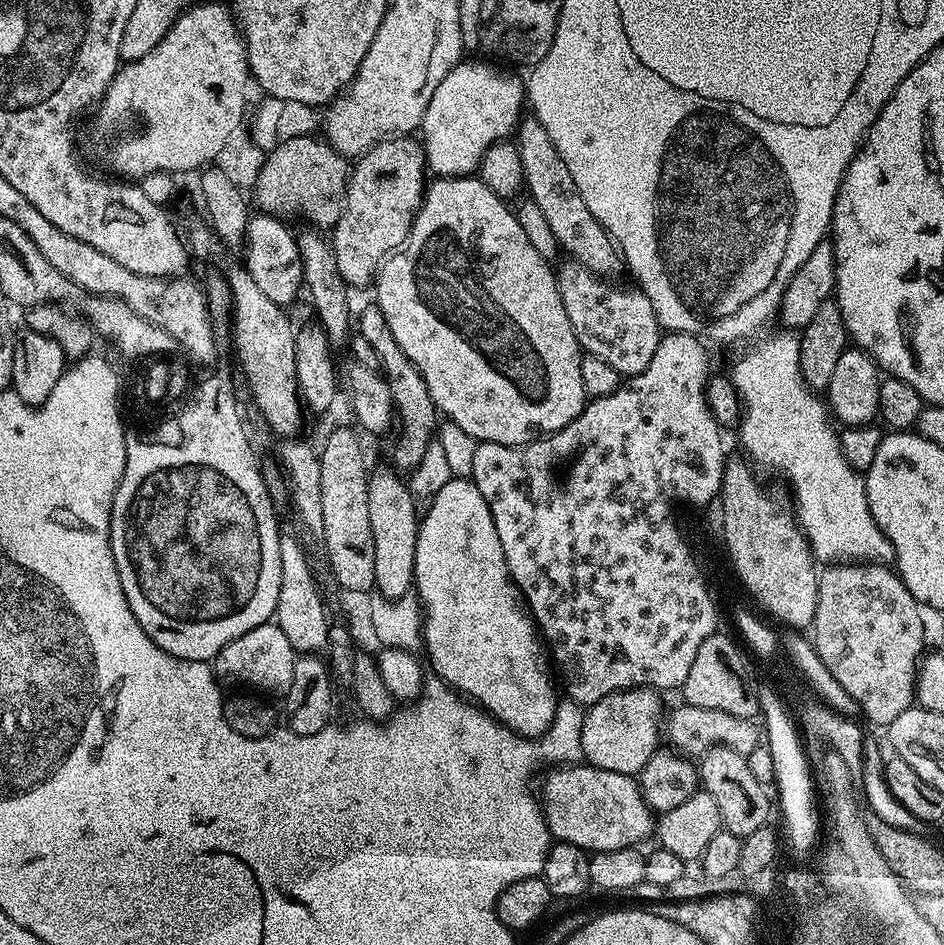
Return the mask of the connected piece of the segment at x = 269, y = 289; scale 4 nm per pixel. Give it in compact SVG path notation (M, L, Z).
M267 213L253 215L248 222L244 247L244 265L251 278L272 302L283 308L289 307L291 300L299 292L301 295L304 288L302 258L298 254L296 236L285 224L283 219Z

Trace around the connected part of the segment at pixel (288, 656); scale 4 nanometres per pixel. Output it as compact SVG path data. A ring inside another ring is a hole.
M269 622L262 626L254 626L254 630L246 630L246 634L242 634L242 638L234 638L234 642L230 642L227 648L217 654L214 671L217 681L223 682L225 685L227 685L226 683L241 684L244 687L241 689L255 690L260 694L268 694L264 692L286 694L290 690L290 682L294 682L294 666L297 655L296 649L290 646L286 634L282 634L282 630L278 630L276 623Z

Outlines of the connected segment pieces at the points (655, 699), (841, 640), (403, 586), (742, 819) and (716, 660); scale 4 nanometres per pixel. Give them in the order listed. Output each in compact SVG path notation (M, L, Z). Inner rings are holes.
M628 688L591 705L585 711L582 726L584 760L594 768L614 770L614 774L635 777L641 772L662 744L662 721L666 716L666 707L660 696L659 691L651 688Z
M832 562L827 565L828 568L819 573L818 576L818 602L816 603L816 613L810 625L810 639L814 643L818 655L824 660L826 669L838 680L838 686L846 690L854 702L857 703L862 716L865 716L872 724L881 724L887 726L902 714L902 710L913 707L916 698L916 674L918 665L925 655L924 648L924 616L922 605L919 604L906 590L906 586L900 581L899 575L887 563L884 562Z
M386 466L373 469L368 478L367 497L374 542L374 568L370 576L372 580L376 579L376 588L385 600L400 600L409 595L414 586L414 550L420 526L415 495L401 479L403 477L397 471Z
M711 748L705 756L699 757L698 771L703 791L718 802L718 814L723 831L738 837L754 834L754 830L769 823L768 811L773 811L774 804L768 801L769 789L754 778L750 771L747 756L738 754L729 748Z
M714 634L702 642L698 654L682 689L683 703L706 706L710 710L726 710L726 714L736 714L738 718L753 719L759 713L759 692L761 685L756 684L756 672L752 669L749 653L737 641L728 636Z

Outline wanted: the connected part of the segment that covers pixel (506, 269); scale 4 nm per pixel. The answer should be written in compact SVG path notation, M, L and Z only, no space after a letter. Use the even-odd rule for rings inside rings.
M475 175L471 176L441 176L433 179L427 185L424 200L412 223L412 229L403 244L380 265L379 272L374 277L375 307L382 310L386 318L386 326L390 334L394 334L394 342L414 362L414 366L422 374L426 386L430 390L430 398L436 404L436 411L441 417L449 416L462 431L468 436L473 436L473 441L486 444L506 444L519 446L531 444L533 440L539 440L549 436L551 432L562 430L578 414L582 414L586 397L582 386L582 366L580 357L582 349L578 338L574 334L574 326L570 326L570 318L566 318L566 306L562 302L562 294L556 285L557 273L552 272L553 265L538 250L530 238L526 238L526 230L518 222L515 211L490 186L486 186Z

